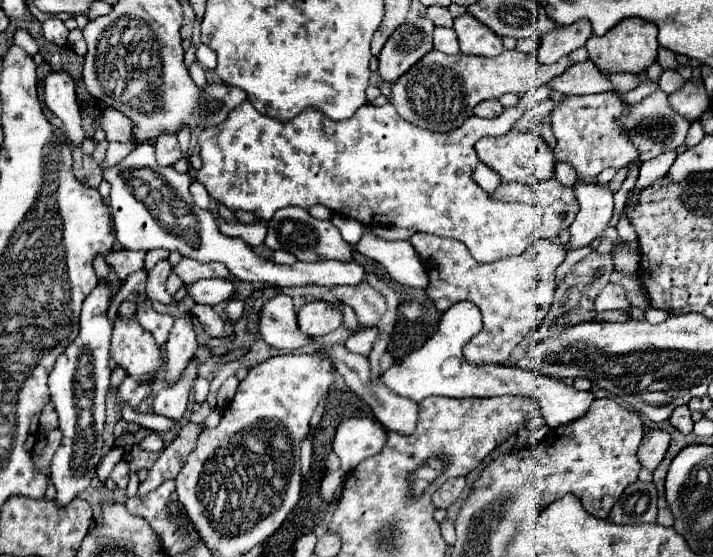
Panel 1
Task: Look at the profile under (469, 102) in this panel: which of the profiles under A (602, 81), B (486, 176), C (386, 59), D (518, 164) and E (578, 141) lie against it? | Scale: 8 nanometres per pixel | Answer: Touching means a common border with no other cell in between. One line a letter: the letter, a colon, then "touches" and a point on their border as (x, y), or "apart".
A: touches (561, 74)
B: apart
C: touches (412, 66)
D: apart
E: apart

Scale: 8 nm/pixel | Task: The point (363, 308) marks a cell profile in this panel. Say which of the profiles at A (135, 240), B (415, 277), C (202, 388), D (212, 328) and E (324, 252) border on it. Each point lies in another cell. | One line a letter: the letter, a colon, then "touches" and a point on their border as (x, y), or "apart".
A: touches (347, 285)
B: apart
C: apart
D: apart
E: apart

